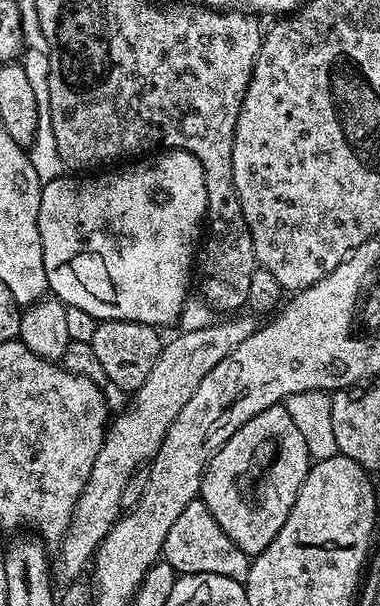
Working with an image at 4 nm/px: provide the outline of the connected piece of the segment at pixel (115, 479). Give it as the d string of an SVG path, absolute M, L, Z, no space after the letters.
M244 312L229 318L232 318L229 322L216 320L206 328L198 328L198 332L180 332L177 338L169 342L167 339L160 347L158 360L154 360L154 368L150 368L150 376L146 376L146 384L142 384L142 388L131 395L132 403L111 421L102 448L94 460L94 468L90 468L90 476L82 488L82 496L78 496L72 522L58 543L60 559L57 562L55 559L54 574L59 581L61 578L64 584L71 584L83 575L80 574L83 570L85 573L101 540L122 513L122 492L130 476L141 469L142 464L151 463L170 424L174 424L186 400L194 396L206 372L210 372L214 364L221 362L258 328L257 319L251 313Z

